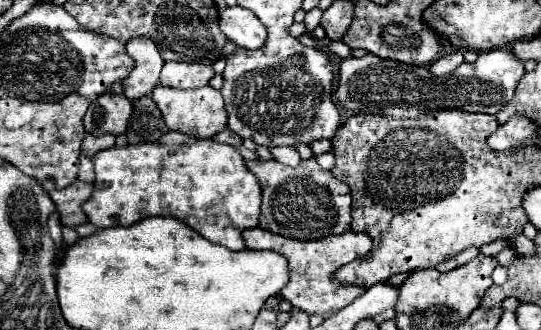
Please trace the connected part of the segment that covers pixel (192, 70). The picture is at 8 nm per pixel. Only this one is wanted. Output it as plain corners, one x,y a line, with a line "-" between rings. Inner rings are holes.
168,61
160,73
160,85
176,87
176,89
198,89
208,85
214,77
210,65
200,63
184,63
184,61

